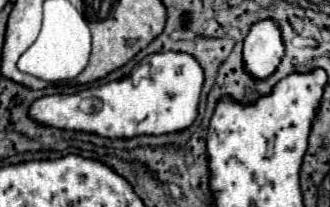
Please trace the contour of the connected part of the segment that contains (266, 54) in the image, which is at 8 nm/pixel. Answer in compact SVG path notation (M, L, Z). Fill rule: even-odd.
M258 20L244 38L246 72L254 78L270 76L284 56L280 26L274 20Z

